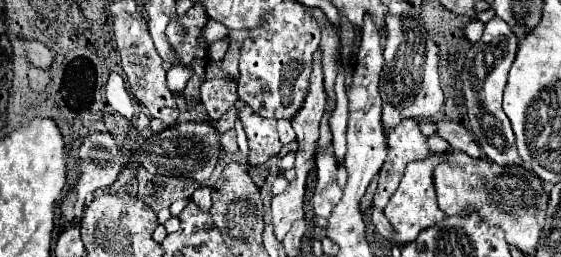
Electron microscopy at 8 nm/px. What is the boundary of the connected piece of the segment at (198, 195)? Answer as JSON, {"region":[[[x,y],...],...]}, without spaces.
{"region":[[[201,186],[193,192],[191,200],[201,208],[201,210],[209,210],[211,208],[211,190],[207,186]]]}

